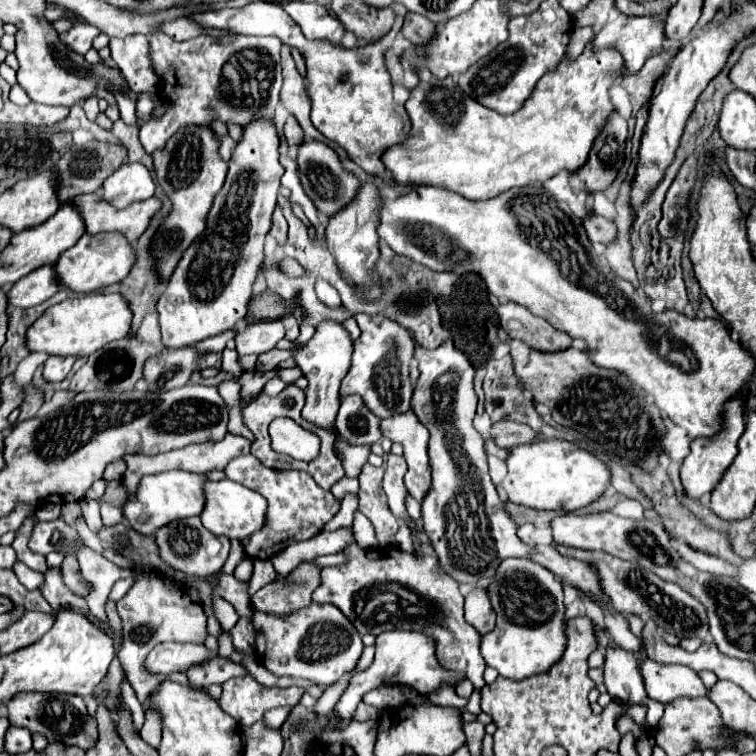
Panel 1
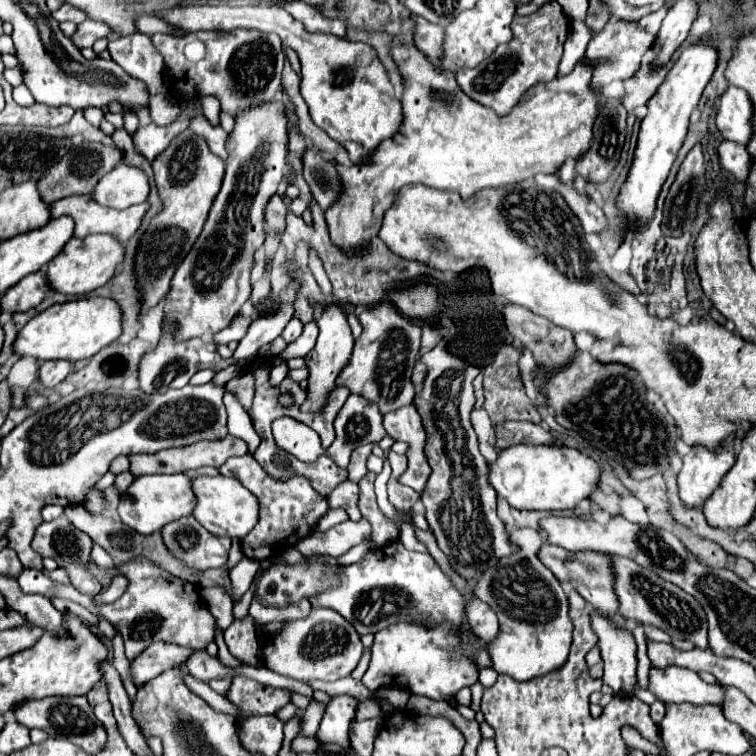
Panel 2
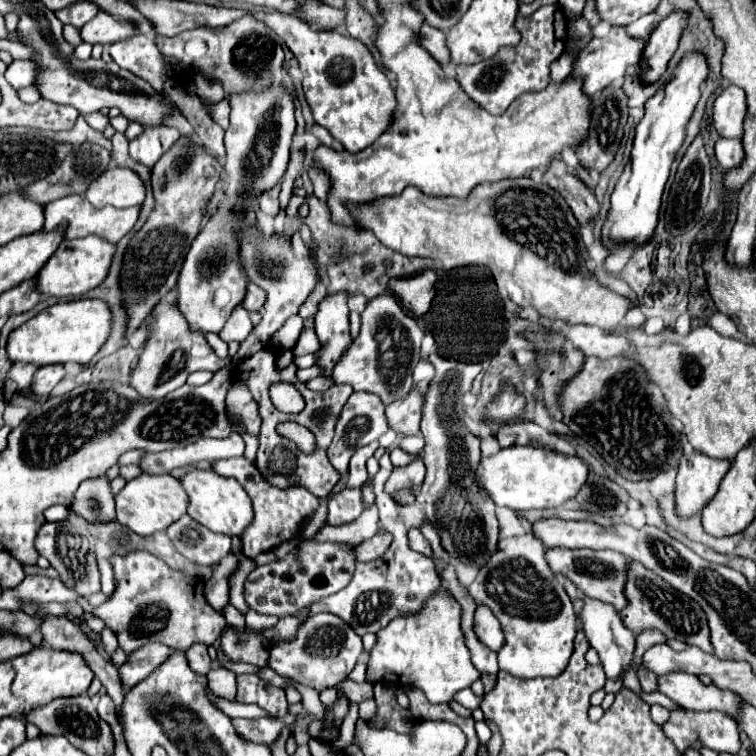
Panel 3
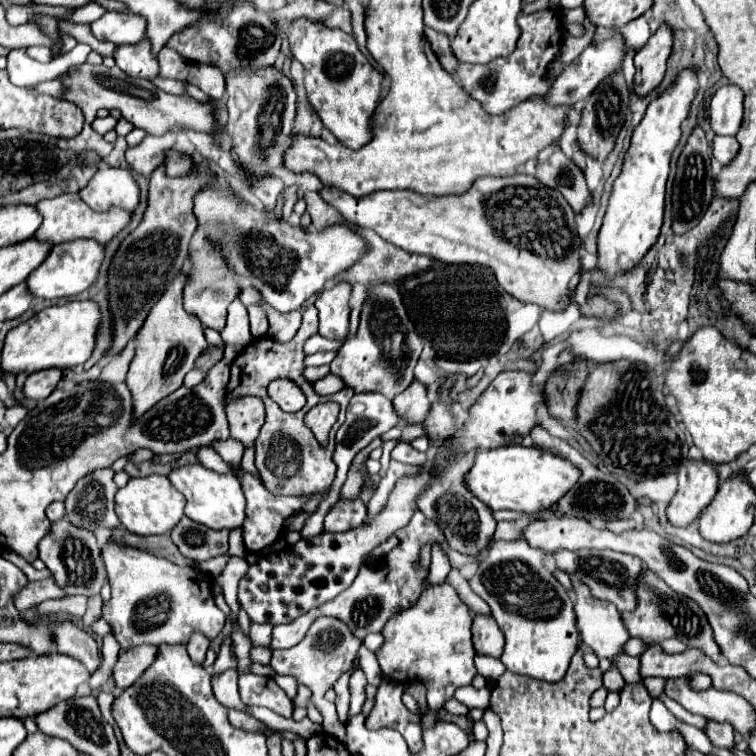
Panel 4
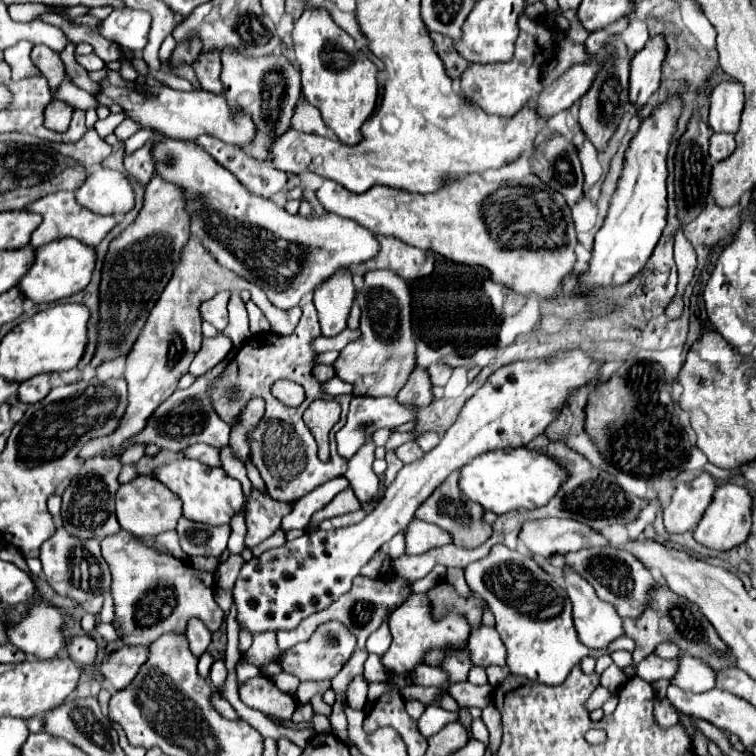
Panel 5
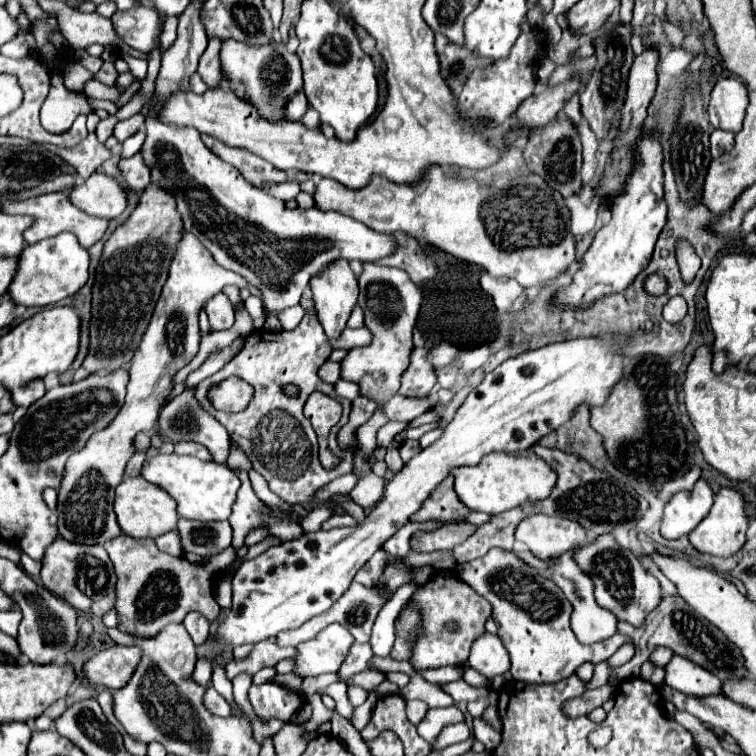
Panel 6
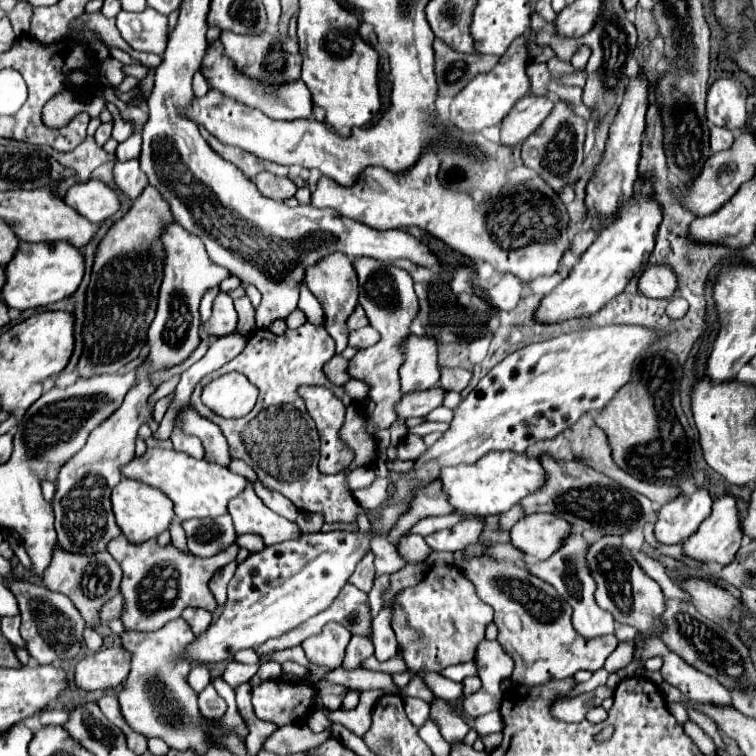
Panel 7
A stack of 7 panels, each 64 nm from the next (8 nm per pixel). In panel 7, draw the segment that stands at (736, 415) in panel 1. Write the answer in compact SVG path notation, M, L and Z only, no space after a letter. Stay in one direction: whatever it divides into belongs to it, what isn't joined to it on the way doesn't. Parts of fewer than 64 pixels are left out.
M700 488L690 496L682 494L660 508L654 536L660 544L680 544L698 530L710 512L712 498L706 490Z

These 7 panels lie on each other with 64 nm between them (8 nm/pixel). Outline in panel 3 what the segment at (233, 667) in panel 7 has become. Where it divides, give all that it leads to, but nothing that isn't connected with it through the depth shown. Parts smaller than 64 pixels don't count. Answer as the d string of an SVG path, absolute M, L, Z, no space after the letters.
M248 610L246 614L246 628L254 634L262 634L264 630L272 628L276 622L278 622L276 616L262 616L262 614L256 614L254 610Z

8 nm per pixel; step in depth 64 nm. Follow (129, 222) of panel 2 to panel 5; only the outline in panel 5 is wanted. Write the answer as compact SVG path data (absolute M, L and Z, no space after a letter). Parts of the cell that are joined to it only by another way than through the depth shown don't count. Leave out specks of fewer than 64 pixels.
M54 192L48 194L44 198L34 200L34 204L26 206L28 212L36 212L42 216L42 224L36 228L36 232L32 232L30 244L32 246L42 246L50 240L62 238L62 236L72 236L78 238L82 244L90 244L90 246L98 246L102 242L102 238L116 226L118 218L116 216L98 216L86 208L82 208L80 204L76 204L74 200L74 192Z

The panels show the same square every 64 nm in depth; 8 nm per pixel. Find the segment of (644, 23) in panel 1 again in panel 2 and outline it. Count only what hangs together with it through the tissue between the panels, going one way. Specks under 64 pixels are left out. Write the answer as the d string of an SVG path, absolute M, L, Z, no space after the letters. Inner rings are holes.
M610 20L606 24L606 28L596 34L586 52L584 52L584 64L592 66L592 86L596 90L608 86L612 80L626 80L630 76L636 74L636 70L640 68L642 56L644 52L648 52L654 44L654 36L648 34L646 30L642 30L636 22L622 22L622 20ZM596 62L596 64L592 64Z

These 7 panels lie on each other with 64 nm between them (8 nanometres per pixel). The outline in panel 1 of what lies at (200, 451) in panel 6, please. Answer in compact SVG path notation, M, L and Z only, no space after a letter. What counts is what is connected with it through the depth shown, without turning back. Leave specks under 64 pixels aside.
M252 454L230 460L230 464L224 468L224 472L226 472L226 478L238 480L242 486L262 494L268 502L266 524L258 532L254 532L254 536L248 536L246 540L242 540L246 556L250 556L254 560L256 558L268 560L268 558L276 556L278 552L282 552L284 548L288 548L290 544L316 536L322 530L322 526L340 508L340 502L330 492L316 486L316 482L310 478L310 474L298 472L298 470L290 470L290 472L270 470L270 468L262 466Z

